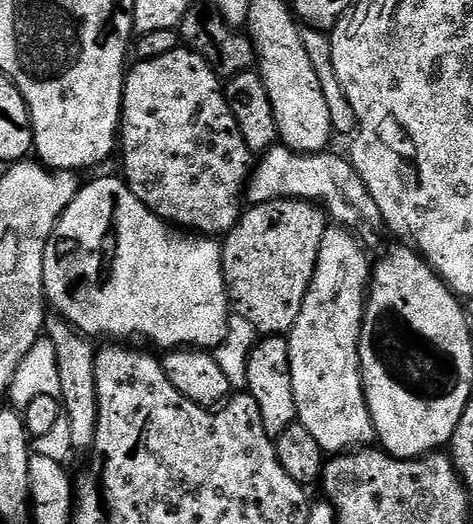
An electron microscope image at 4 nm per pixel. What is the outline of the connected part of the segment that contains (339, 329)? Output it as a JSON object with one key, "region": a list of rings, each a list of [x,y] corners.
{"region":[[[327,228],[312,283],[304,295],[304,307],[300,307],[300,315],[288,334],[297,424],[308,427],[327,455],[341,455],[375,440],[360,359],[362,320],[372,280],[372,261],[370,265],[362,248],[363,242],[349,229]]]}

